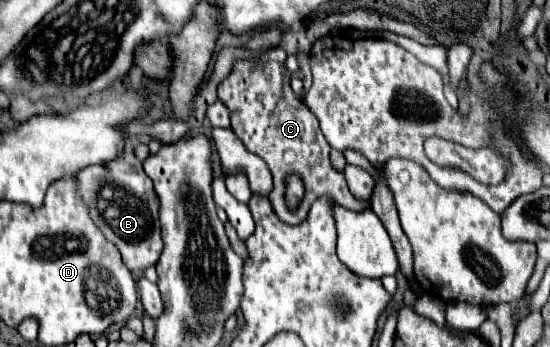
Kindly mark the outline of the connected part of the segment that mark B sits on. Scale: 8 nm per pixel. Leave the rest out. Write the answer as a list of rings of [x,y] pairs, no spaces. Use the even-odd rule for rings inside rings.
[[[126,139],[126,153],[110,165],[90,165],[80,169],[74,179],[78,181],[78,193],[90,209],[90,217],[104,237],[110,239],[134,275],[142,275],[150,265],[156,265],[162,251],[160,221],[158,221],[158,199],[152,189],[152,181],[142,169],[142,161],[134,155],[134,139]],[[104,185],[110,185],[112,197],[104,197]]]

